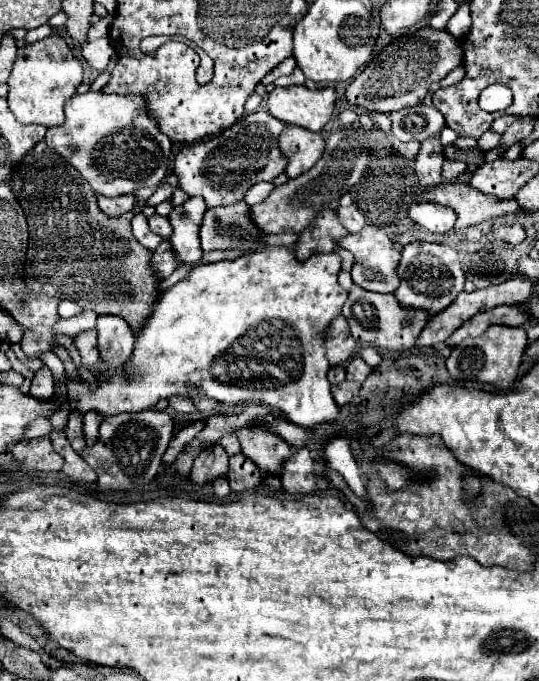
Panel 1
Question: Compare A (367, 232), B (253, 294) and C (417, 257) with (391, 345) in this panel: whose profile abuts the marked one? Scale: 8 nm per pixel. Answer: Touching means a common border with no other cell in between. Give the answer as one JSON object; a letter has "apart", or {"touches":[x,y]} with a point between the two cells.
{"A":{"touches":[372,291]},"B":{"touches":[345,301]},"C":{"touches":[403,304]}}

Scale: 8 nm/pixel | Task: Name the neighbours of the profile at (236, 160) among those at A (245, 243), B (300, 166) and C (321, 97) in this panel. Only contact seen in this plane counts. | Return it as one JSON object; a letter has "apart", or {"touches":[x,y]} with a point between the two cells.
{"A":{"touches":[225,205]},"B":{"touches":[279,149]},"C":{"touches":[273,116]}}

